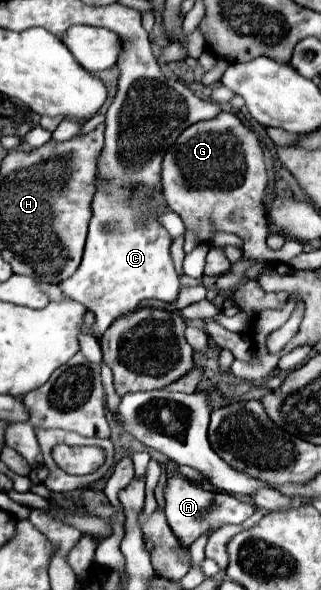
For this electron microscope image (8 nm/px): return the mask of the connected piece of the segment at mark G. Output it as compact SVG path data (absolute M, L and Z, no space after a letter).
M222 112L212 120L202 120L186 128L166 150L162 160L162 194L166 204L182 216L188 230L198 234L200 244L208 244L214 232L232 232L244 238L246 246L242 252L248 260L288 264L302 252L303 244L290 238L278 250L268 248L266 188L268 172L260 140L230 112Z

